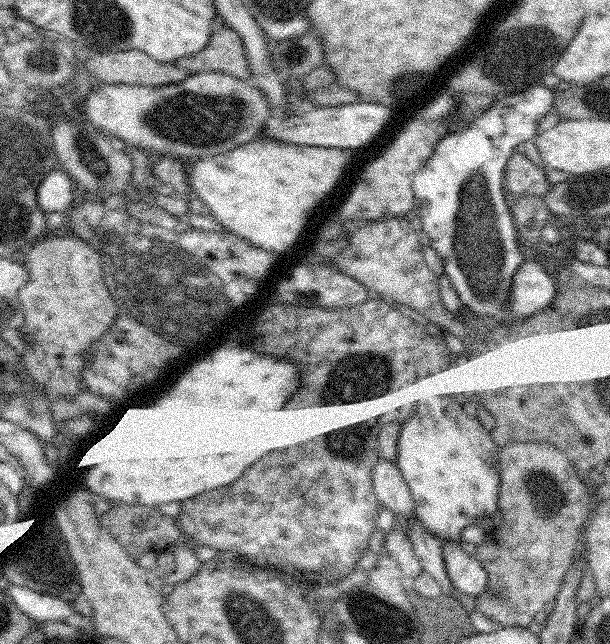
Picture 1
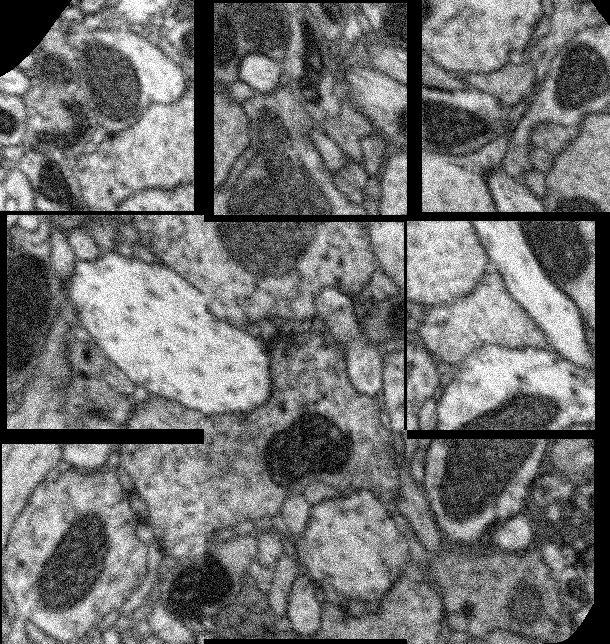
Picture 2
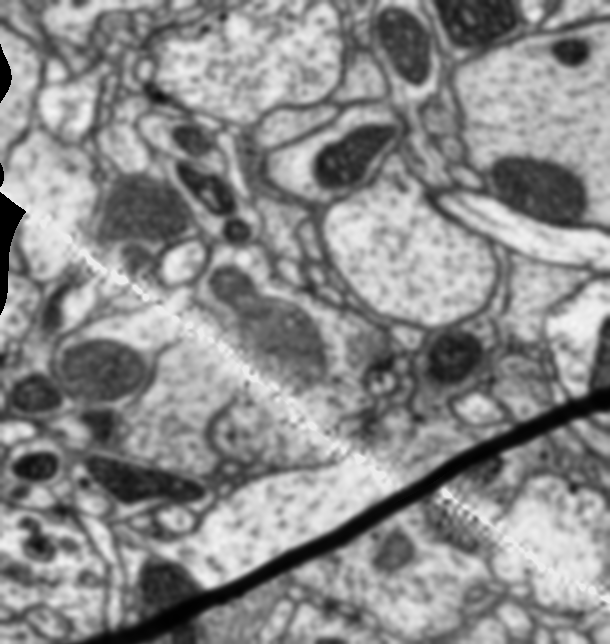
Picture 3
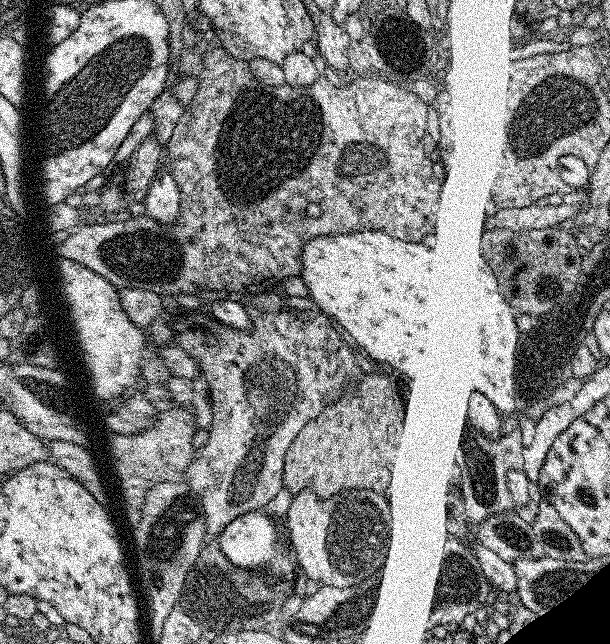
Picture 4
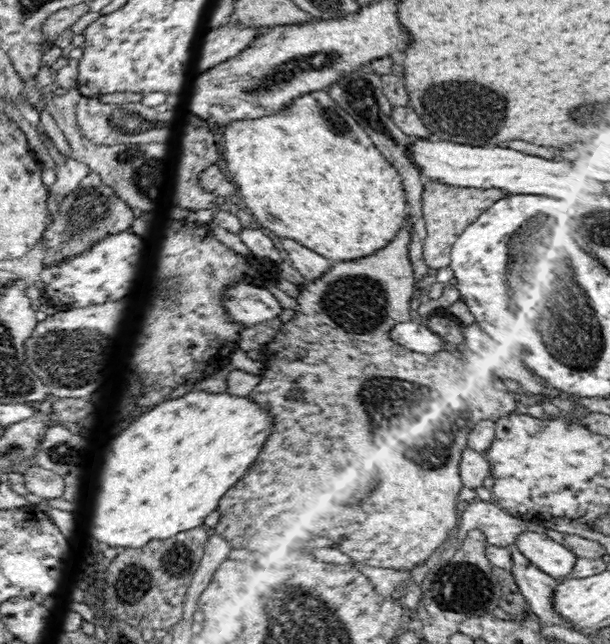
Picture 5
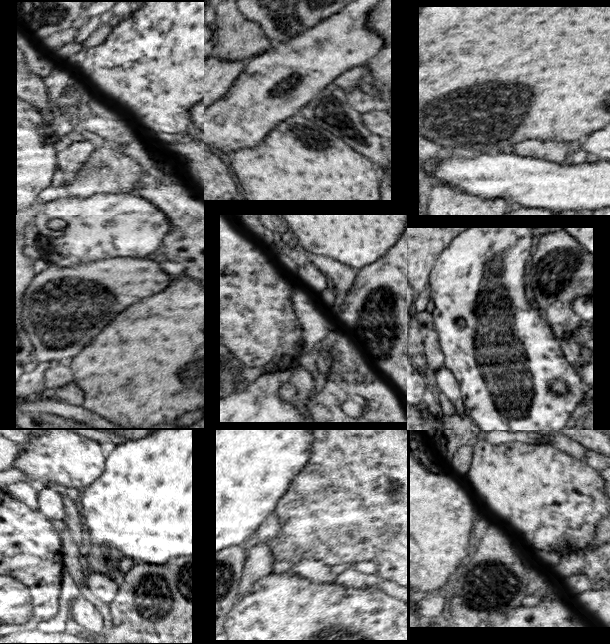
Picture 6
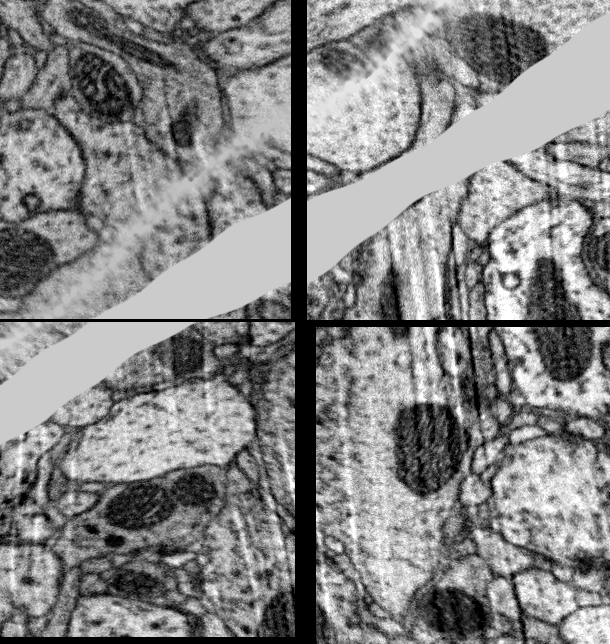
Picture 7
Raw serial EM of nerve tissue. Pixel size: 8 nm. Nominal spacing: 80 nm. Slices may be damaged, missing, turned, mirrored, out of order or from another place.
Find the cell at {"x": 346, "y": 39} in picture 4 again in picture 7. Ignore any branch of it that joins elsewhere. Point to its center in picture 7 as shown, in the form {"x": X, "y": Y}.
{"x": 504, "y": 559}

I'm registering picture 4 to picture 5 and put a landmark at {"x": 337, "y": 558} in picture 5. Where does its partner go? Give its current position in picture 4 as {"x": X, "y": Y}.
{"x": 433, "y": 132}

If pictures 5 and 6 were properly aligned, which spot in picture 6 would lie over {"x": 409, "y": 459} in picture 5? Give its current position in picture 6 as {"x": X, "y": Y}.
{"x": 424, "y": 473}

